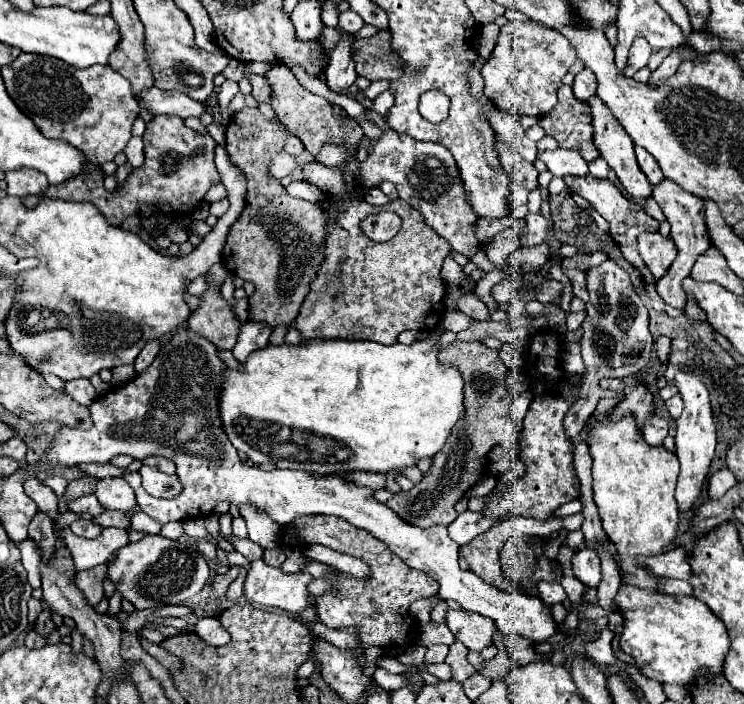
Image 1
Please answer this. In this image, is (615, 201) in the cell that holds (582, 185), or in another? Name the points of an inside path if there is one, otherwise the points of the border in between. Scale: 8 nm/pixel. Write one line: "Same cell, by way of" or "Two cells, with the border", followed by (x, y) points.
Same cell, by way of (599, 189)

